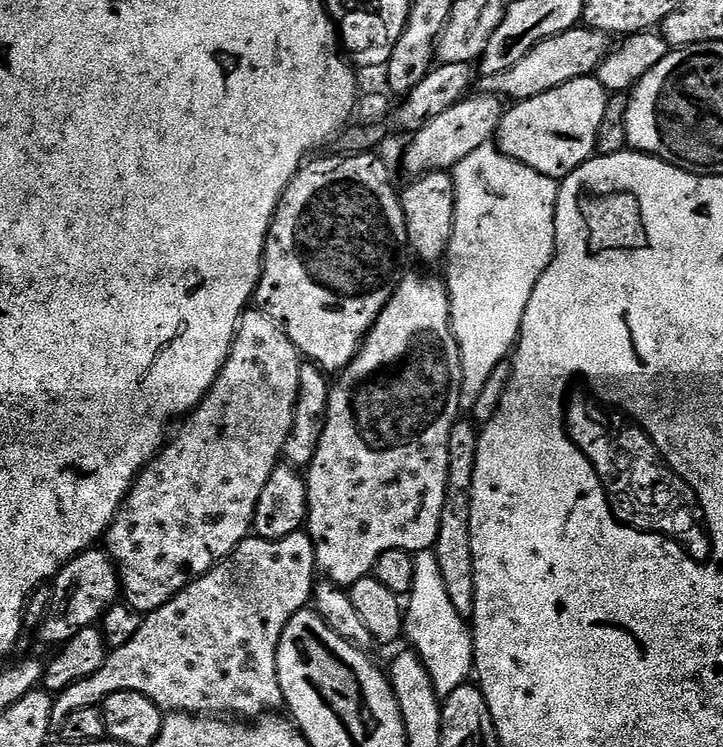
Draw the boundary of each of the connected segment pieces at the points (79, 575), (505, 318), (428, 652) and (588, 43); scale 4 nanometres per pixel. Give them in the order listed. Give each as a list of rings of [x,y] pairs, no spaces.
[[[93,546],[76,556],[51,581],[52,601],[48,607],[46,618],[38,629],[40,640],[44,644],[59,646],[70,642],[78,630],[86,630],[99,625],[104,619],[106,610],[121,599],[120,577],[116,574],[116,566],[112,563],[103,547]]]
[[[492,142],[478,146],[474,154],[462,158],[450,175],[456,181],[456,205],[454,230],[446,257],[446,283],[452,333],[458,342],[462,362],[460,402],[465,409],[471,410],[494,368],[513,355],[530,294],[534,294],[538,278],[542,278],[556,252],[556,203],[560,186],[546,174],[538,174],[538,170],[502,154]]]
[[[435,551],[415,553],[414,586],[406,597],[406,611],[404,614],[404,636],[409,640],[411,651],[417,652],[420,661],[426,666],[430,678],[434,682],[436,695],[443,698],[449,696],[458,686],[469,683],[474,672],[476,659],[472,645],[472,629],[469,621],[458,610],[454,610],[454,602],[450,602],[450,593],[442,582],[442,569],[438,566]]]
[[[577,26],[562,34],[554,34],[554,38],[546,38],[546,42],[538,42],[526,58],[522,58],[510,70],[502,70],[502,74],[483,77],[485,93],[519,102],[538,98],[538,94],[546,94],[546,90],[554,90],[574,78],[591,76],[599,73],[600,64],[608,57],[614,47],[613,37],[587,26]]]

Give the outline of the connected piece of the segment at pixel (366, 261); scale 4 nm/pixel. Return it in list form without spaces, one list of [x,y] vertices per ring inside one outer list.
[[[371,151],[354,152],[351,154],[339,154],[340,156],[328,156],[325,160],[309,159],[296,173],[295,178],[286,186],[282,198],[276,207],[276,213],[272,219],[272,225],[268,231],[268,237],[264,243],[264,261],[260,271],[260,281],[256,287],[254,297],[255,307],[261,312],[270,314],[278,326],[294,342],[294,346],[299,350],[301,357],[305,361],[317,364],[328,374],[339,374],[347,368],[348,363],[356,356],[356,351],[364,343],[364,337],[374,326],[378,314],[390,302],[390,298],[396,293],[396,287],[400,285],[402,277],[405,275],[404,263],[410,260],[410,249],[408,247],[408,231],[406,230],[406,218],[402,214],[400,205],[401,193],[396,192],[392,185],[392,172],[379,160],[378,157],[372,156]]]

